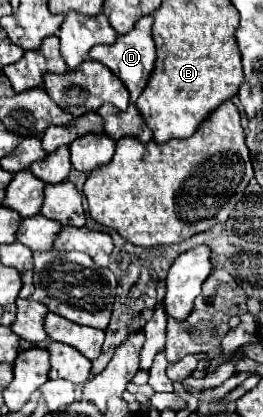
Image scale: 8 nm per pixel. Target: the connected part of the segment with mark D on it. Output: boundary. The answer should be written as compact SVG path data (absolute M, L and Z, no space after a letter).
M152 16L140 18L136 22L136 26L128 34L118 36L114 44L94 46L90 50L90 60L102 62L104 66L108 66L124 82L124 86L130 92L130 102L136 102L142 88L146 86L146 82L152 74L152 68L154 68L154 58L156 58L156 48L154 48L154 40L152 40Z

